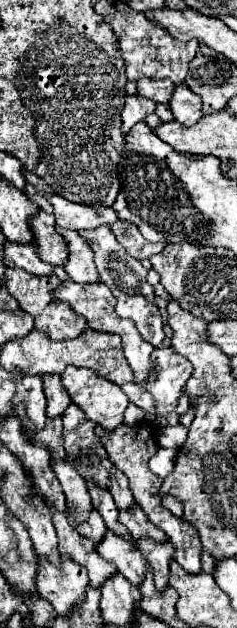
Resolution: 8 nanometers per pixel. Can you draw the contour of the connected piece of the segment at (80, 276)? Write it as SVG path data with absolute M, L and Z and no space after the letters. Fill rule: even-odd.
M55 225L55 229L67 241L69 257L63 265L67 275L75 283L95 283L95 281L99 281L97 269L93 267L93 253L89 251L89 245L85 245L83 239L75 231L67 231L67 229L61 229L57 225Z

